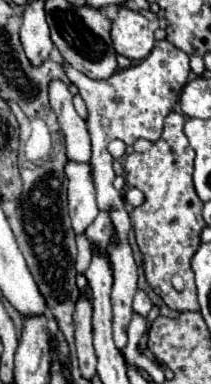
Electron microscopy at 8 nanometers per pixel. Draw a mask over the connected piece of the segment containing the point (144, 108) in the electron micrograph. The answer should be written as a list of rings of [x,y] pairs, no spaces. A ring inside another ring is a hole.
[[[162,40],[154,46],[150,56],[146,56],[140,64],[130,66],[126,70],[114,72],[108,80],[90,80],[70,64],[62,64],[68,80],[78,86],[78,94],[86,102],[88,108],[88,132],[92,138],[92,178],[96,186],[96,200],[98,208],[110,214],[114,234],[110,238],[108,254],[114,272],[114,286],[112,286],[112,308],[114,308],[114,342],[116,348],[124,348],[126,344],[126,328],[132,316],[132,298],[136,292],[136,262],[132,256],[132,248],[128,244],[128,230],[130,230],[130,216],[126,212],[126,204],[122,194],[114,188],[114,170],[112,170],[112,156],[108,154],[106,146],[110,140],[118,138],[124,144],[134,144],[138,138],[146,138],[156,142],[162,134],[162,126],[166,116],[174,110],[184,84],[188,82],[188,54],[172,46],[168,40]]]

